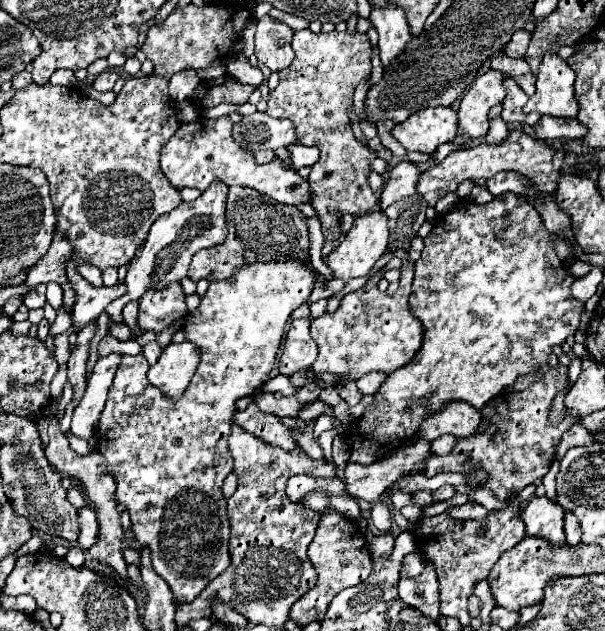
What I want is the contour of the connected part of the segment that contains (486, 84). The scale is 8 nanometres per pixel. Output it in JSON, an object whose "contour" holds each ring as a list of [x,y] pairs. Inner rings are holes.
{"contour":[[[486,71],[478,75],[472,87],[464,93],[460,107],[458,107],[458,129],[468,139],[480,139],[488,131],[488,111],[490,107],[498,105],[506,89],[502,87],[502,73],[500,71]]]}

